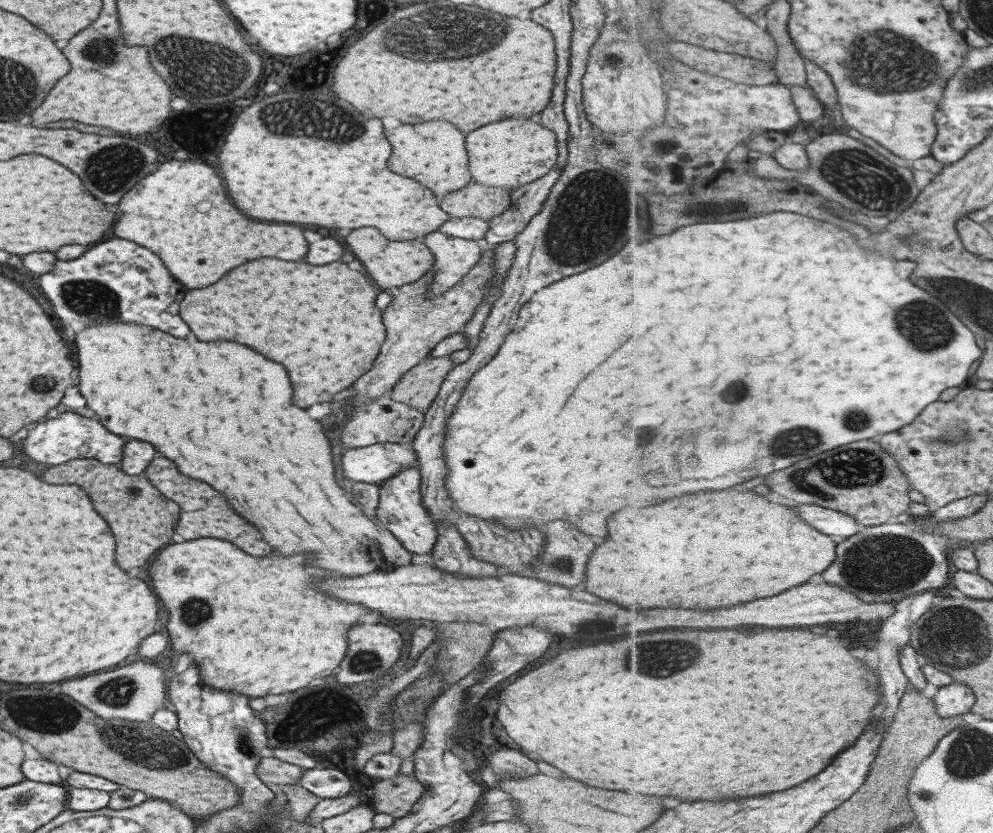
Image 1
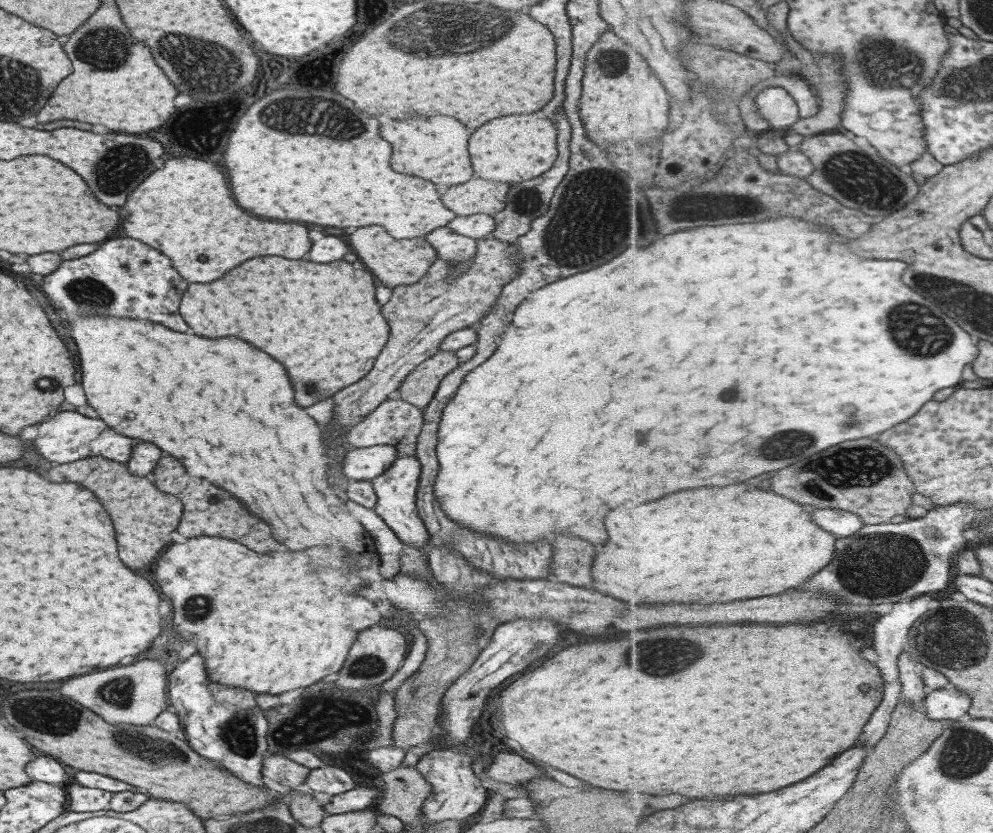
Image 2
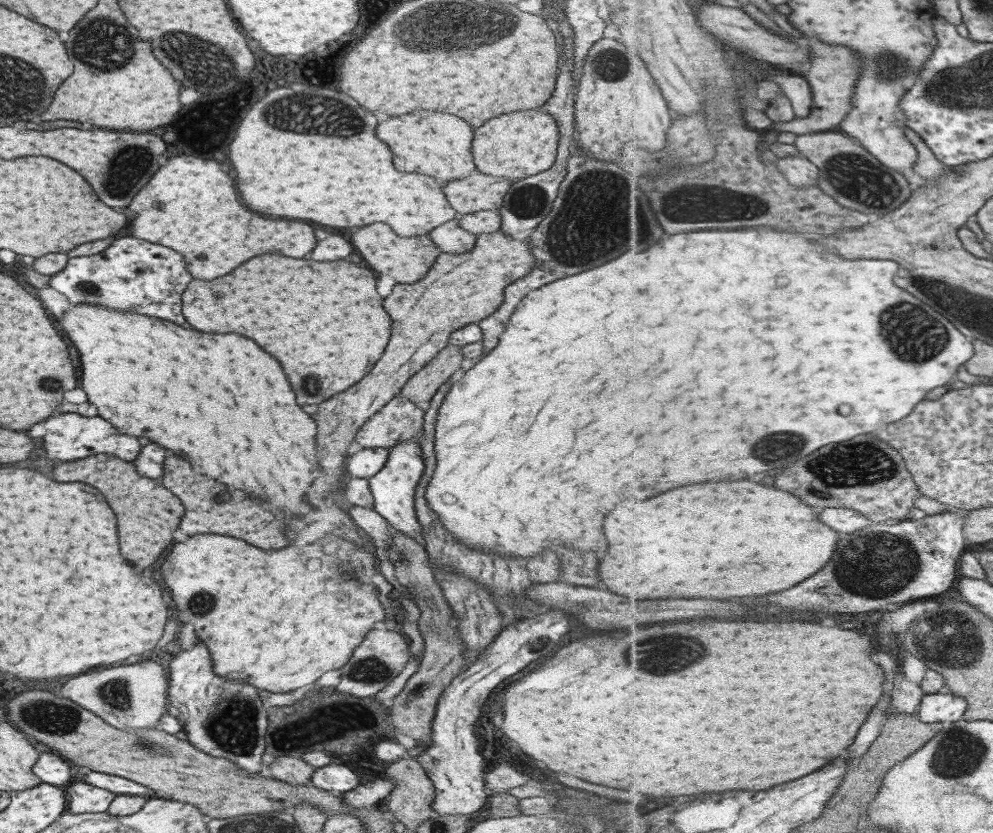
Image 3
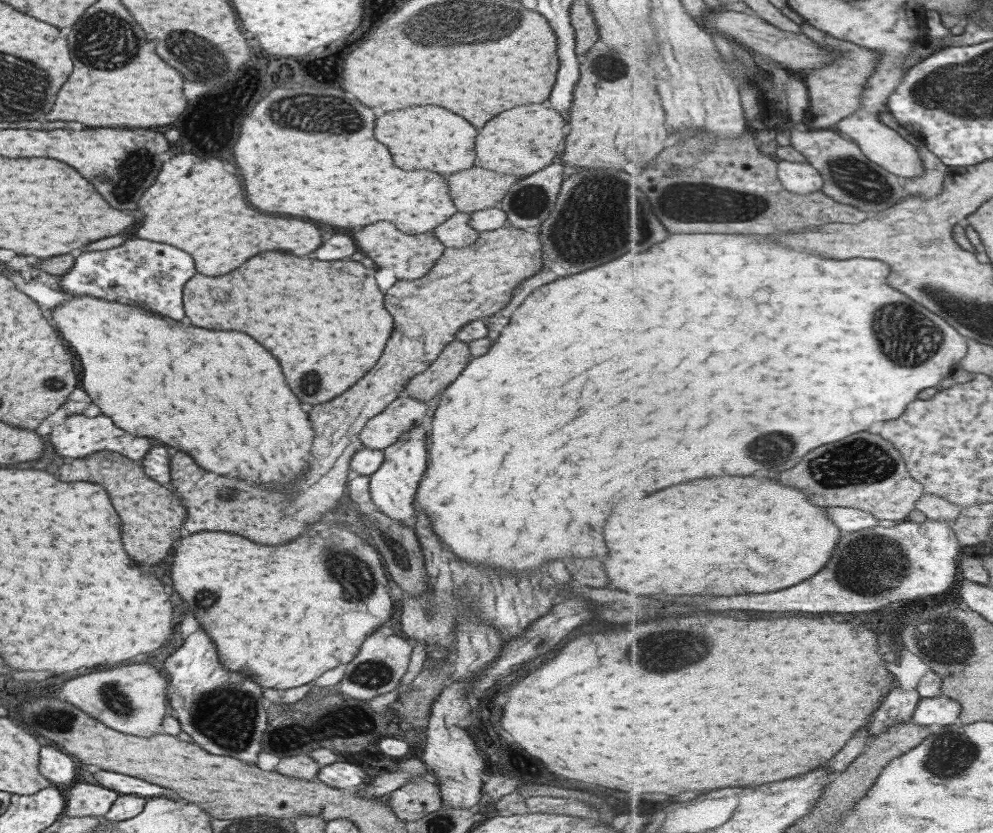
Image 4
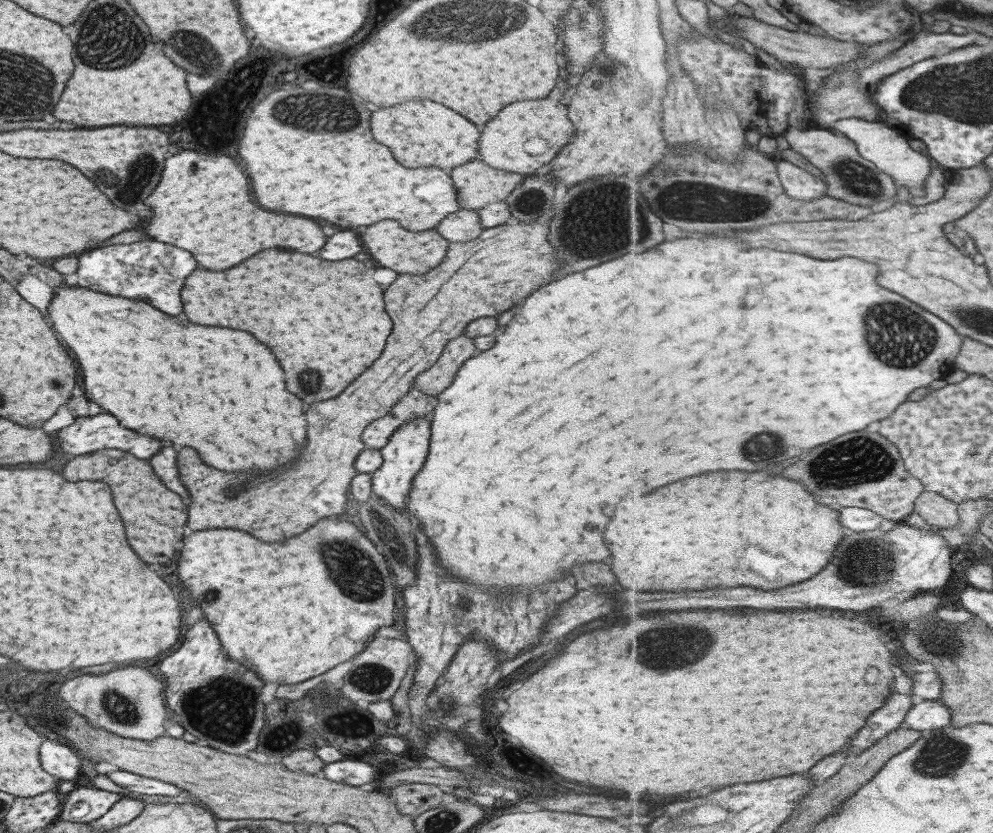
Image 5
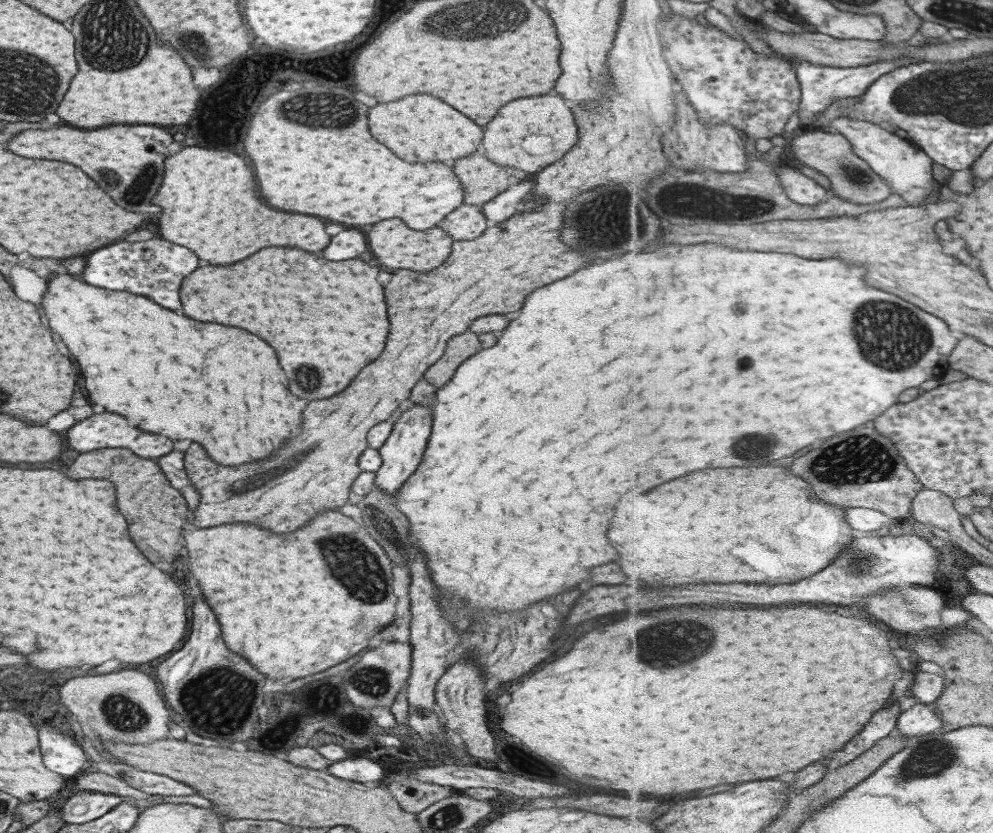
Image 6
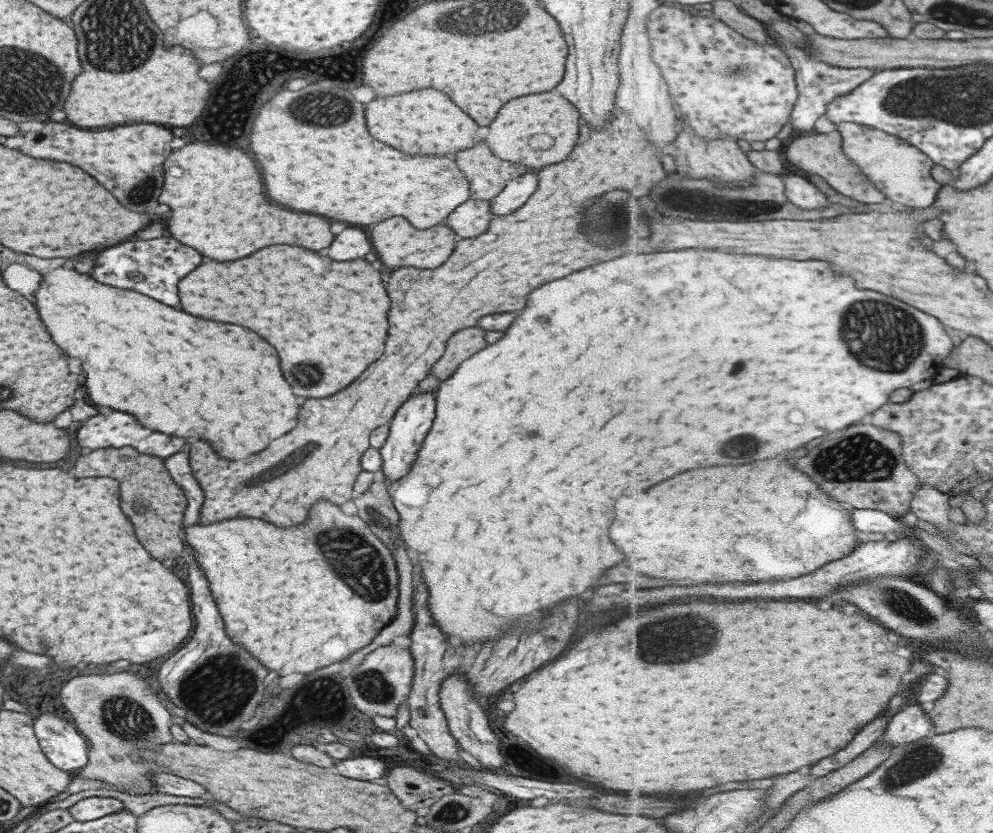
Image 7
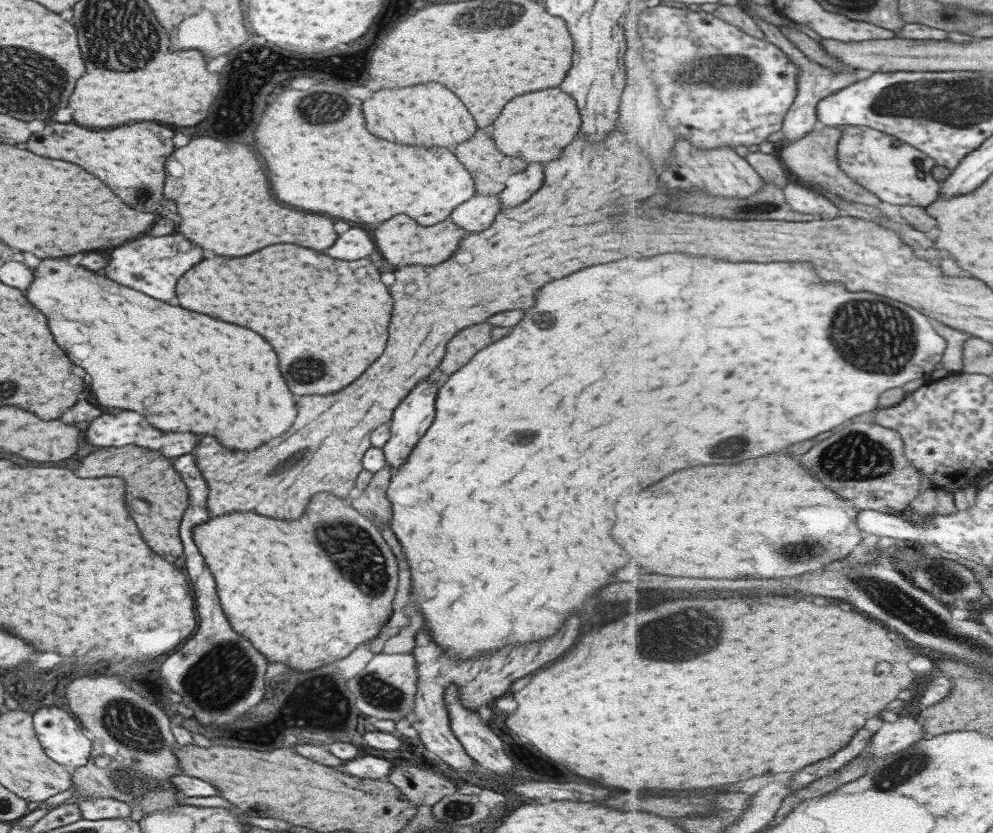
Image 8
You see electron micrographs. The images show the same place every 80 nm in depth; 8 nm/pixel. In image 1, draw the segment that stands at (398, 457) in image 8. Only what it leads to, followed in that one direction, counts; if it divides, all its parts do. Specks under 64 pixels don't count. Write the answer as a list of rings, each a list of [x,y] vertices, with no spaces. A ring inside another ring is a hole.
[[[406,466],[395,476],[379,485],[378,505],[373,514],[376,519],[399,541],[399,544],[413,554],[430,554],[436,537],[436,526],[421,502],[420,474],[418,467]]]

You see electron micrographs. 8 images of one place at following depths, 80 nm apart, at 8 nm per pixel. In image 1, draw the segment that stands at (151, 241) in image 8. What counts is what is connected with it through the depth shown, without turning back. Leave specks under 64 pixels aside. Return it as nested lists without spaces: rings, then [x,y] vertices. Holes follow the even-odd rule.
[[[113,238],[89,248],[75,260],[57,260],[47,274],[39,276],[39,288],[51,302],[53,314],[59,318],[59,322],[71,328],[73,332],[93,322],[107,324],[119,321],[151,326],[175,338],[185,338],[189,334],[187,326],[179,320],[180,316],[177,316],[179,303],[187,289],[169,274],[158,256],[133,242]]]

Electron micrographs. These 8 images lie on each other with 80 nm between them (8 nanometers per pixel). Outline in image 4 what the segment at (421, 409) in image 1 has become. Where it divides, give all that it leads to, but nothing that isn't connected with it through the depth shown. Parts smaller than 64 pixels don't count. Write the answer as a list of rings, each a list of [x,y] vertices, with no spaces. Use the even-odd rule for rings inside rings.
[[[456,338],[449,341],[431,365],[407,382],[404,395],[415,400],[429,401],[464,370],[465,364],[471,359],[467,352],[467,342]]]

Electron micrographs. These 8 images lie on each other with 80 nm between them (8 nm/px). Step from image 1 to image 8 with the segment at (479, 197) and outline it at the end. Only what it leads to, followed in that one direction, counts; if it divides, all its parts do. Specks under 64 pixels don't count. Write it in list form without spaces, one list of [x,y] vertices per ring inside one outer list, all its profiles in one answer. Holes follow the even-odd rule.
[[[477,130],[475,138],[467,138],[454,146],[457,160],[473,179],[475,194],[496,195],[506,179],[521,172],[527,162],[519,157],[499,153],[490,135]]]

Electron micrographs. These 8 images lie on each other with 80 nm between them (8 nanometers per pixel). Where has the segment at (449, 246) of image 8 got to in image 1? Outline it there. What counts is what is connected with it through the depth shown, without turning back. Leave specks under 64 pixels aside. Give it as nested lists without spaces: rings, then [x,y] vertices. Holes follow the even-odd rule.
[[[375,228],[351,230],[345,236],[345,244],[353,252],[353,256],[365,266],[371,280],[375,280],[375,284],[381,288],[393,288],[393,286],[403,286],[403,284],[415,282],[429,271],[431,264],[433,264],[433,256],[429,254],[429,250],[419,240],[389,242]]]

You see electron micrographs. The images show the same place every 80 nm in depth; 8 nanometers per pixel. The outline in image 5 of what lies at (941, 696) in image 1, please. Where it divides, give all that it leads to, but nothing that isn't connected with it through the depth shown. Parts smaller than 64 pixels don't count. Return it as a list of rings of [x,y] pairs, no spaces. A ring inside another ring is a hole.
[[[919,699],[907,714],[903,726],[924,731],[935,730],[951,724],[951,709],[942,700],[925,701]]]

